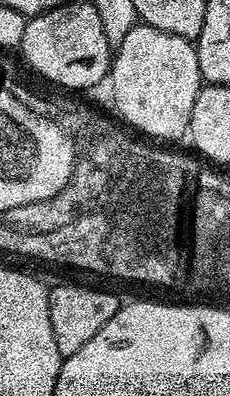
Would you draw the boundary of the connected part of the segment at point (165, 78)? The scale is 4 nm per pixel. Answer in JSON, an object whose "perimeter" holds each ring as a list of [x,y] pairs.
{"perimeter":[[[136,22],[135,27],[129,29],[129,33],[125,33],[125,37],[114,48],[109,72],[110,83],[115,107],[119,110],[120,117],[128,123],[128,128],[136,127],[155,139],[179,139],[182,135],[184,138],[188,134],[187,126],[193,113],[193,101],[197,101],[201,86],[195,43],[161,29],[153,29],[145,22]]]}

